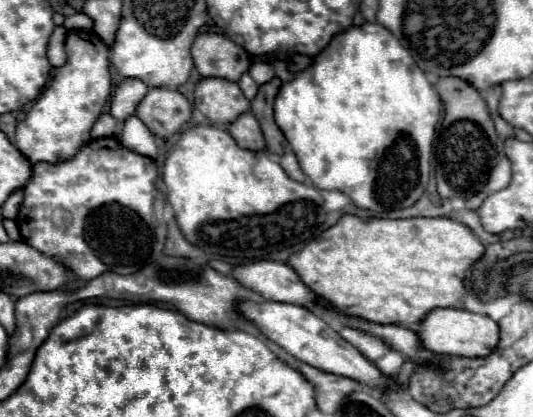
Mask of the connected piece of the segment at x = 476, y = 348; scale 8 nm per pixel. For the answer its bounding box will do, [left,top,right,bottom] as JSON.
[419,308,499,358]

